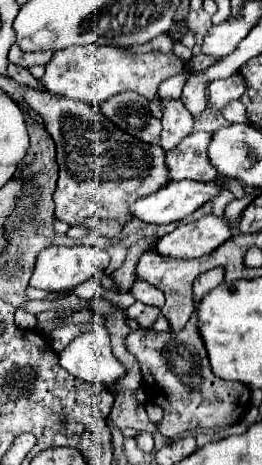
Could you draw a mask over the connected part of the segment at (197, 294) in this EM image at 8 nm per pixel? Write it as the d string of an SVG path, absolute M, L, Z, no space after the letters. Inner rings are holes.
M218 266L218 268L212 268L210 272L200 274L200 276L194 280L194 306L198 306L200 300L202 300L210 290L214 290L218 284L224 282L224 274L226 274L226 270Z

